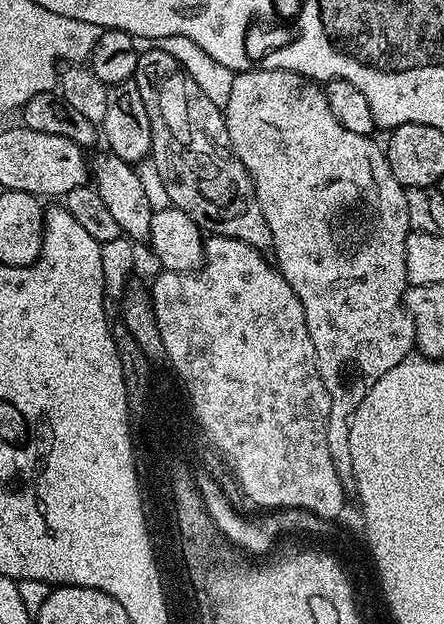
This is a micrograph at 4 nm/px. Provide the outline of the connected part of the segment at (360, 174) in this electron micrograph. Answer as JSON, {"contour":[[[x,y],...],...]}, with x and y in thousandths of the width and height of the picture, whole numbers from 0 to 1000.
{"contour":[[[570,107],[565,114],[543,114],[527,119],[527,136],[518,136],[518,162],[505,178],[505,196],[514,200],[514,218],[523,228],[523,242],[545,258],[545,264],[559,274],[559,282],[568,285],[568,295],[577,304],[581,316],[581,329],[590,335],[590,348],[599,348],[599,361],[608,361],[608,373],[613,375],[610,401],[622,402],[622,415],[617,413],[619,426],[626,429],[633,441],[662,463],[662,470],[671,476],[671,482],[680,482],[680,495],[689,508],[689,527],[698,527],[698,546],[707,546],[707,566],[716,579],[716,598],[725,604],[725,617],[734,617],[734,630],[743,630],[743,668],[734,681],[734,713],[743,713],[743,732],[752,737],[752,753],[761,758],[761,771],[775,779],[777,788],[793,790],[802,784],[802,766],[797,764],[797,737],[788,726],[788,681],[797,662],[806,655],[806,649],[815,649],[815,643],[824,636],[824,630],[833,630],[833,623],[842,623],[842,611],[851,611],[851,604],[878,598],[878,591],[887,591],[887,585],[896,585],[896,579],[921,574],[930,567],[937,556],[937,529],[932,527],[932,514],[919,497],[910,494],[910,468],[919,465],[923,455],[919,452],[919,439],[914,438],[914,380],[921,373],[919,349],[914,348],[914,316],[910,314],[912,301],[896,290],[896,284],[887,284],[887,277],[878,271],[878,258],[874,256],[867,237],[856,236],[845,229],[845,221],[809,216],[806,213],[788,213],[788,207],[777,207],[773,200],[761,200],[752,181],[743,181],[743,168],[734,168],[734,155],[730,154],[730,141],[718,131],[691,127],[685,120],[673,120],[660,114],[637,114],[635,111],[590,111],[588,107]]]}

